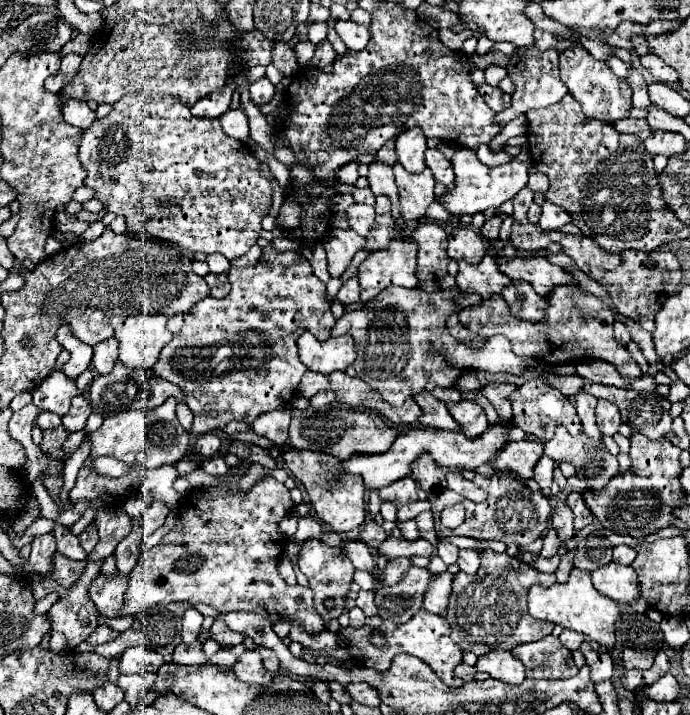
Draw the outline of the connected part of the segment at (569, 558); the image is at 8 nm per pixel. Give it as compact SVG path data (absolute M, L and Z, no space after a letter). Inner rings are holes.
M567 552L565 556L561 556L561 564L559 564L557 572L555 572L557 582L565 582L565 580L569 578L571 570L575 568L575 566L573 566L573 558L575 558L575 552Z

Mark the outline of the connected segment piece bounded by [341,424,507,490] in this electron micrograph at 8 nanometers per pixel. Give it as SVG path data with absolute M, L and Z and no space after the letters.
M501 424L491 426L481 436L469 440L461 432L449 432L449 430L433 430L433 428L409 428L405 430L389 452L383 452L381 456L351 456L349 460L343 460L341 466L347 474L363 476L365 490L377 490L383 486L389 486L391 482L405 478L411 474L413 460L419 460L425 454L431 454L431 458L437 462L437 466L445 468L461 468L461 470L475 470L477 466L485 464L493 458L495 450L499 450L507 442L507 430Z

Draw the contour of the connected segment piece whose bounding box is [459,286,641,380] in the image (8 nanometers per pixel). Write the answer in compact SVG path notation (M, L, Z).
M569 286L555 288L555 292L547 298L549 308L541 322L525 322L517 320L509 314L509 308L503 300L503 296L491 296L489 300L483 300L477 306L463 308L459 312L459 322L463 326L481 324L481 336L489 338L491 334L503 334L509 338L513 352L517 356L525 358L541 358L549 364L559 362L581 362L581 360L605 360L617 366L617 370L627 378L635 380L641 376L641 370L637 362L631 358L631 354L621 346L613 336L613 314L611 310L593 294L585 290L575 290Z

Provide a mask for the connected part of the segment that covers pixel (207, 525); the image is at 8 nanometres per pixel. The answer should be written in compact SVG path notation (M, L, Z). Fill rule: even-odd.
M241 460L229 468L227 484L193 490L183 500L177 524L157 546L141 554L129 574L123 616L185 600L191 604L209 604L217 612L255 612L271 624L279 620L299 622L311 636L325 628L313 608L313 592L301 584L287 584L277 570L287 546L279 522L295 506L291 494L273 476L255 482L249 492L239 492L237 484L251 466L253 462Z

